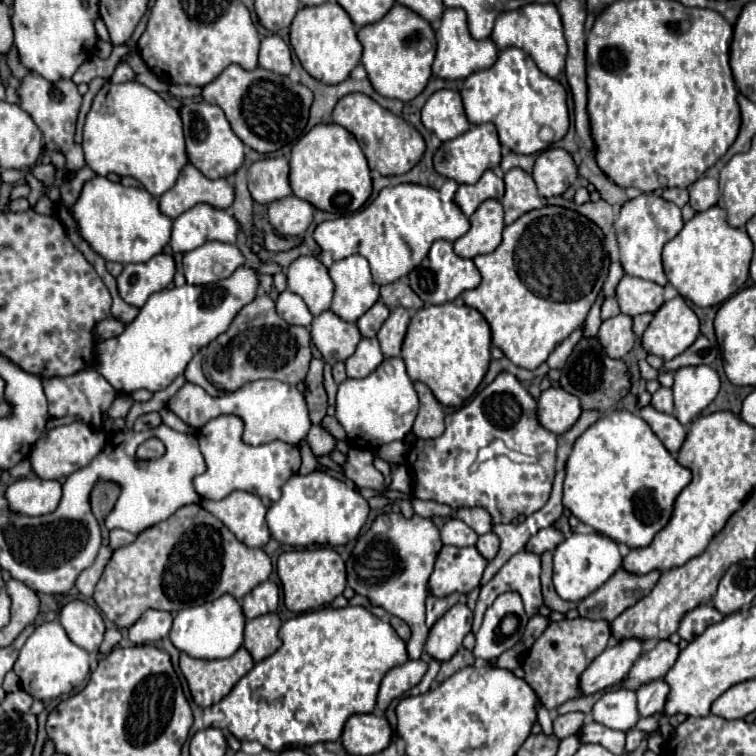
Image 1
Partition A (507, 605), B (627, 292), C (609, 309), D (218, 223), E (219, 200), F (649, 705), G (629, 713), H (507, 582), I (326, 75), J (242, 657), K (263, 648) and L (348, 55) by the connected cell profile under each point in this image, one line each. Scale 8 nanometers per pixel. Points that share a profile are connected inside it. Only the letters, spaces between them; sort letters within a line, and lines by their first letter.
A
B
C
D
E
F
G
H
I L
J
K

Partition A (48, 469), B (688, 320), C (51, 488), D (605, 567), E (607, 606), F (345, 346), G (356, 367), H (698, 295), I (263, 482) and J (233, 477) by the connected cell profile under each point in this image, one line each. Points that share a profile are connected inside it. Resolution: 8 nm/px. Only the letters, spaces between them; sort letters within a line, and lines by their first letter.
A
B
C
D
E
F
G
H
I J

